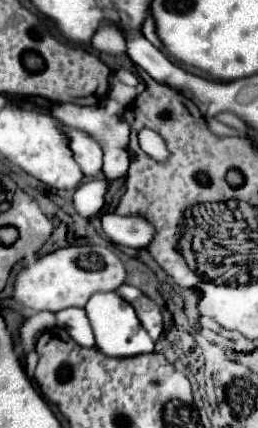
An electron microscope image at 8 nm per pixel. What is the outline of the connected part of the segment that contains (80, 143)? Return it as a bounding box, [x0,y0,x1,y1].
[65,128,103,176]

